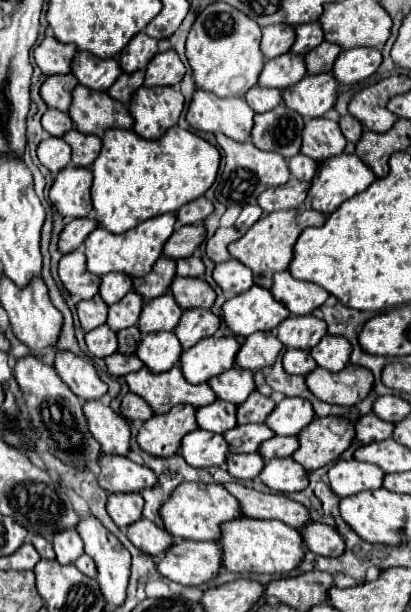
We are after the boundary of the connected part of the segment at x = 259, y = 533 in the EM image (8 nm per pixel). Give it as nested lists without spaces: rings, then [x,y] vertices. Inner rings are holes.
[[[241,518],[239,522],[227,522],[223,526],[223,568],[229,572],[251,574],[291,574],[305,558],[305,542],[299,530],[275,520]]]

